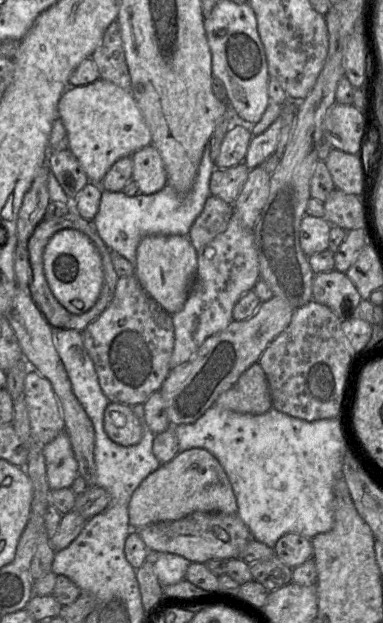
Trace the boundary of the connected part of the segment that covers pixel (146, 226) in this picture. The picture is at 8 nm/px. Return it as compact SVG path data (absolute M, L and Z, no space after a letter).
M206 144L202 160L199 165L198 173L191 190L186 194L179 194L169 184L166 184L164 188L153 194L137 194L135 196L127 196L122 191L111 192L102 191L101 202L99 211L93 220L93 225L96 228L97 233L108 246L111 251L118 252L121 256L135 265L136 250L140 241L150 235L183 235L188 236L189 230L200 215L206 200L211 196L210 192L210 178L215 166L215 163L210 158L210 145Z

